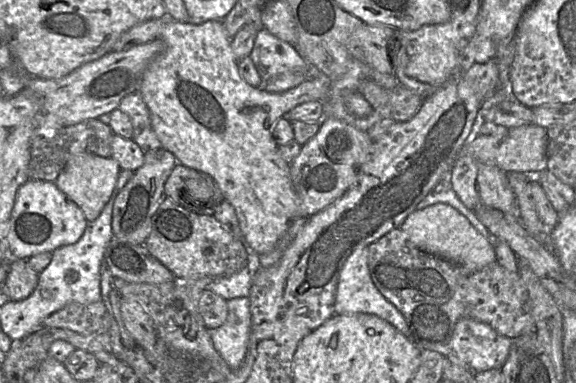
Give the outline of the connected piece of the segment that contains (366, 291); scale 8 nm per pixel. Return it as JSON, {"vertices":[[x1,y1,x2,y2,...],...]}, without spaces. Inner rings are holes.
{"vertices":[[368,246,358,247,346,259,339,273,334,304,334,313,338,315,365,313,376,315,390,323,405,336,408,326,402,313,379,292,374,285,368,267]]}

